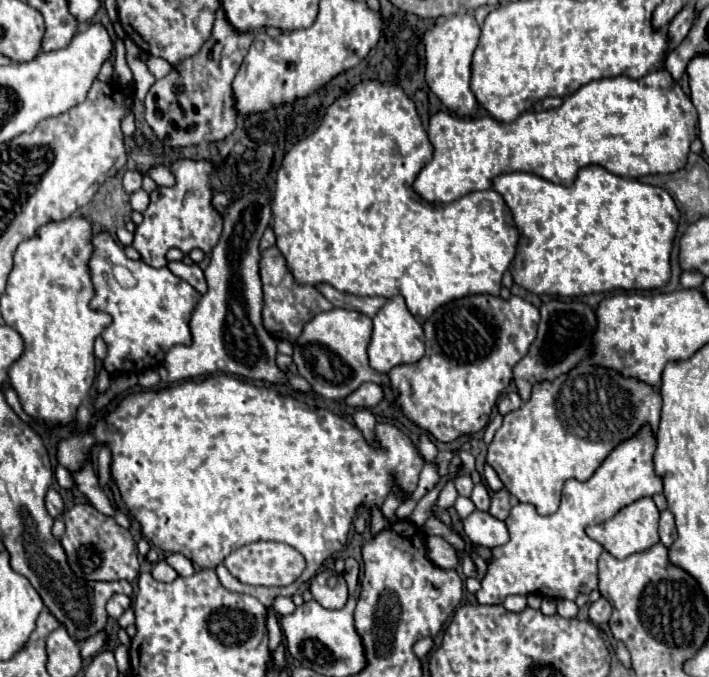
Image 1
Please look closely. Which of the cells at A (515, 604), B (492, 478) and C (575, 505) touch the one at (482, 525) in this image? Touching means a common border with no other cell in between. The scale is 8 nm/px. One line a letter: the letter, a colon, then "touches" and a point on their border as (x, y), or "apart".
A: apart
B: apart
C: touches (508, 536)

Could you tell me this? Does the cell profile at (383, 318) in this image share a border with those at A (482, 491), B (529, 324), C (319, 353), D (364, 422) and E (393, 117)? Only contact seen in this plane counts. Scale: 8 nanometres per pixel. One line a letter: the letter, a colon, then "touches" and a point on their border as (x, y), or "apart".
A: apart
B: touches (420, 357)
C: touches (367, 352)
D: apart
E: touches (406, 305)

